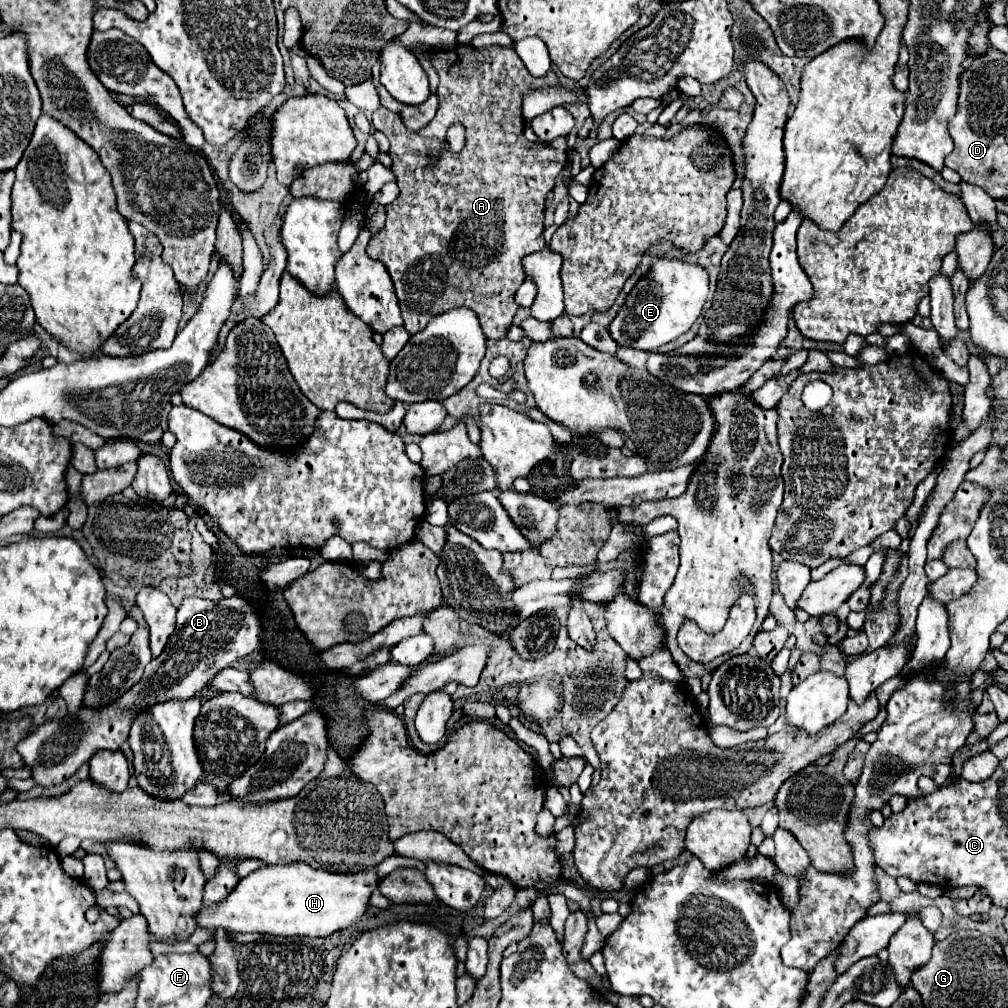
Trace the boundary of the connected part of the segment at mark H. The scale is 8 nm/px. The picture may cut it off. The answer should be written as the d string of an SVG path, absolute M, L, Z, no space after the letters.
M296 862L296 864L288 864L288 866L262 866L254 872L250 872L248 876L244 876L224 900L220 900L216 904L202 906L194 914L194 920L196 920L198 928L210 930L210 932L224 928L226 932L242 932L242 934L258 932L262 935L284 938L326 937L336 930L348 928L354 920L358 920L364 914L370 894L376 890L378 880L380 880L380 876L376 876L374 868L358 872L358 874L336 874L336 872L328 872L328 870L310 868L304 862Z

